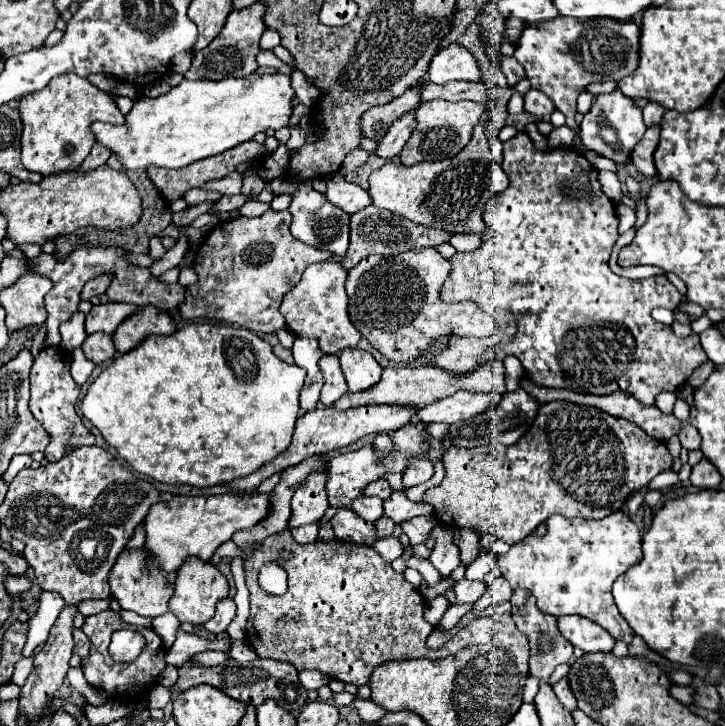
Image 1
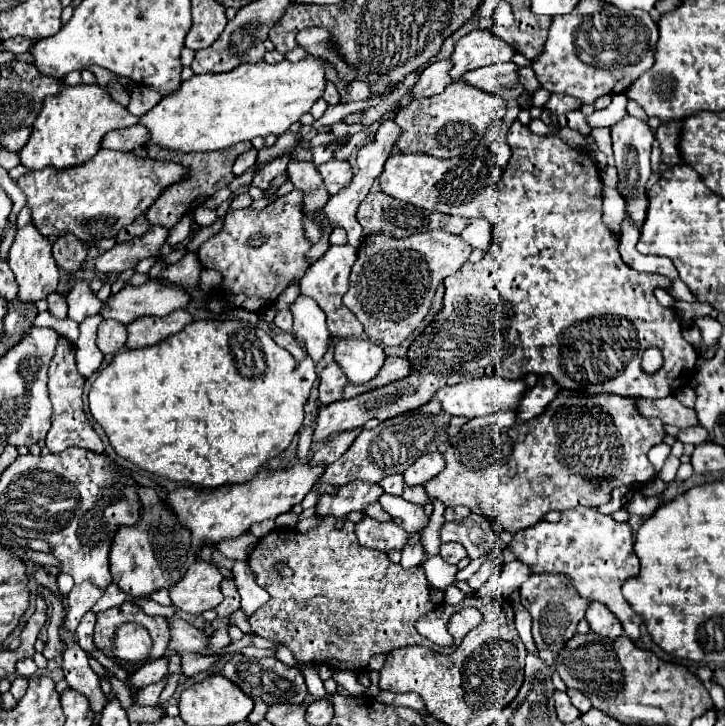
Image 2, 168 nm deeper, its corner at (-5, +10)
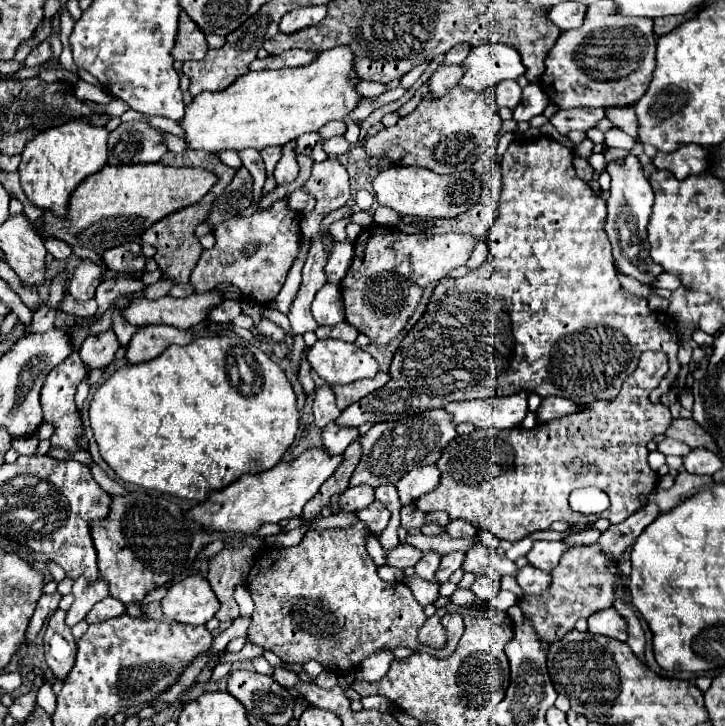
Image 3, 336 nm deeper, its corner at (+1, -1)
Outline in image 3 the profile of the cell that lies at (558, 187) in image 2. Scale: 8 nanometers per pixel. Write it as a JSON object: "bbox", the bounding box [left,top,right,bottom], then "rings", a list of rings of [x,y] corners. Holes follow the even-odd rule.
{"bbox":[336,137,680,427],"rings":[[[536,137],[530,141],[514,141],[510,143],[508,151],[504,153],[502,159],[502,199],[500,199],[498,211],[499,215],[488,231],[486,237],[486,245],[488,245],[488,257],[486,261],[470,271],[464,277],[452,279],[452,277],[444,277],[436,287],[434,293],[428,301],[428,307],[424,311],[424,315],[418,319],[418,323],[406,333],[406,337],[402,339],[398,351],[394,353],[394,359],[390,363],[390,381],[374,391],[372,395],[366,395],[362,401],[356,401],[354,405],[350,405],[344,413],[340,413],[340,417],[336,419],[338,425],[342,427],[358,427],[362,423],[380,423],[380,421],[396,421],[400,417],[406,417],[410,413],[422,413],[426,409],[436,409],[436,407],[444,407],[450,401],[468,401],[468,399],[486,399],[486,397],[498,397],[498,395],[510,395],[512,391],[528,391],[528,393],[538,393],[540,397],[566,397],[572,399],[578,405],[590,405],[592,401],[598,399],[614,399],[620,393],[620,387],[624,383],[624,379],[628,379],[628,375],[636,369],[638,359],[642,355],[642,351],[648,349],[658,349],[668,353],[670,357],[670,371],[664,377],[664,383],[660,387],[656,387],[656,391],[650,393],[650,401],[658,403],[660,397],[664,393],[670,391],[676,375],[680,373],[680,363],[678,363],[678,333],[676,333],[676,323],[668,313],[652,313],[648,309],[648,303],[644,297],[636,297],[628,291],[622,289],[614,263],[612,263],[612,247],[608,243],[606,231],[604,231],[604,219],[606,219],[606,201],[600,199],[598,195],[594,195],[594,191],[588,187],[586,181],[576,177],[574,165],[574,151],[570,147],[560,145],[558,141],[550,139],[550,137]]]}

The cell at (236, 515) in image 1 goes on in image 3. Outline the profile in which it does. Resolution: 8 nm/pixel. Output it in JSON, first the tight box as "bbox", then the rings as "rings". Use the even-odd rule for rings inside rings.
{"bbox":[186,447,342,533],"rings":[[[324,447],[318,449],[308,449],[304,455],[300,455],[298,459],[290,461],[290,463],[278,463],[276,467],[256,473],[256,475],[242,475],[238,481],[234,481],[230,487],[216,491],[214,497],[206,499],[204,503],[196,505],[194,509],[190,509],[186,513],[188,519],[198,521],[200,525],[204,525],[204,529],[208,531],[232,531],[232,533],[240,533],[240,531],[256,531],[260,525],[264,523],[278,523],[282,519],[290,519],[290,517],[298,517],[302,507],[318,493],[320,485],[334,475],[336,467],[342,463],[342,455],[328,455],[322,451]]]}

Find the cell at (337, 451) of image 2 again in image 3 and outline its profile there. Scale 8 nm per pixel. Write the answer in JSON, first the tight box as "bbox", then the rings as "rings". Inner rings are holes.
{"bbox":[322,423,358,455],"rings":[[[328,423],[322,431],[322,441],[324,441],[324,449],[330,455],[340,455],[346,451],[346,447],[358,437],[358,429],[354,427],[340,427],[336,423]]]}

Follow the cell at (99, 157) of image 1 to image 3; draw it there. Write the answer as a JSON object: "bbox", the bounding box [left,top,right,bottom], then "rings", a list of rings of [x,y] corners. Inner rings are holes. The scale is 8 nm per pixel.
{"bbox":[108,119,168,163],"rings":[[[146,119],[122,123],[108,137],[108,163],[154,163],[168,151],[164,131],[152,127]]]}

